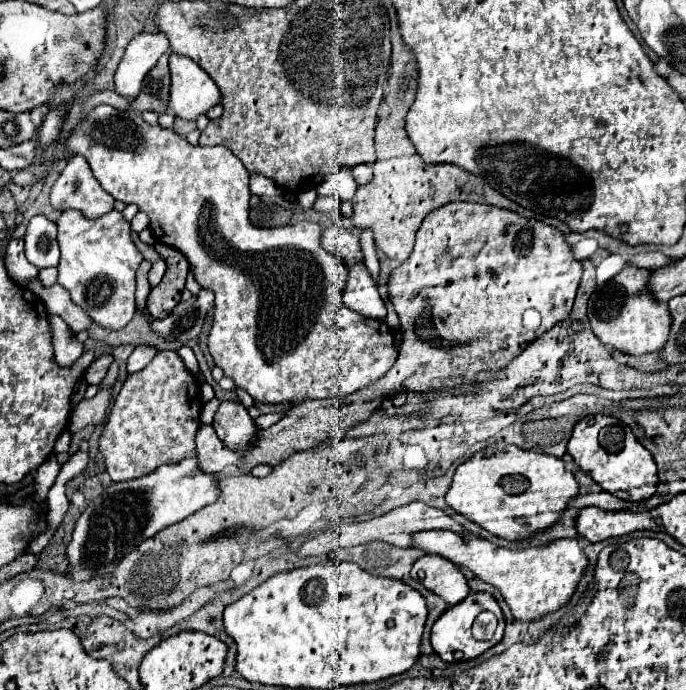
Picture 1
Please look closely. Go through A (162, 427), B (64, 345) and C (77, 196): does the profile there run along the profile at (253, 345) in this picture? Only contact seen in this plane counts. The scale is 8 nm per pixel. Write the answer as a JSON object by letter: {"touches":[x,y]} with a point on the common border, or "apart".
{"A":"apart","B":"apart","C":{"touches":[100,183]}}

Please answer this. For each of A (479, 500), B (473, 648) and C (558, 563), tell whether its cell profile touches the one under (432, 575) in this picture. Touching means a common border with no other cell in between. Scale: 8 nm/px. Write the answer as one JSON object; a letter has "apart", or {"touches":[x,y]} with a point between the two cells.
{"A":"apart","B":{"touches":[459,601]},"C":{"touches":[445,558]}}

